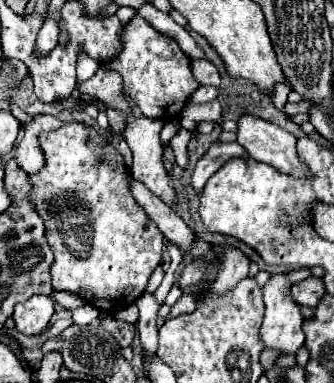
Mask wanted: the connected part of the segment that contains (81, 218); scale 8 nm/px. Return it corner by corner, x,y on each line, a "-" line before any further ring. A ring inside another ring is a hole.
81,122
65,123
58,130
38,134
40,148
44,152
44,166
28,174
30,194
28,200
34,204
36,212
44,220
46,242
54,252
54,264
50,270
52,288
78,294
86,302
110,302
96,304
98,310
116,312
128,304
134,304
146,290
146,284
160,262
160,252
164,248
164,234
148,218
144,208
136,204
128,178
130,172
124,158
113,146
92,150
88,146
88,126

